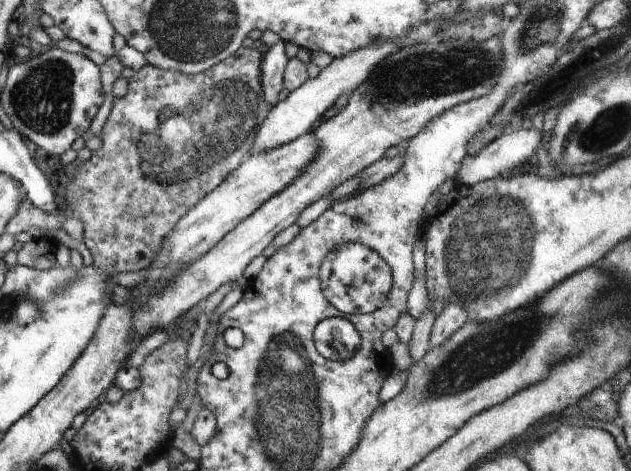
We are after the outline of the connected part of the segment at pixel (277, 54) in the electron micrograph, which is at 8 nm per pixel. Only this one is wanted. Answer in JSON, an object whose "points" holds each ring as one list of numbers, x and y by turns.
{"points":[[283,40,267,46,265,56,262,57,260,80,263,101,271,107,279,101,279,92,284,87,284,69,288,61]]}

